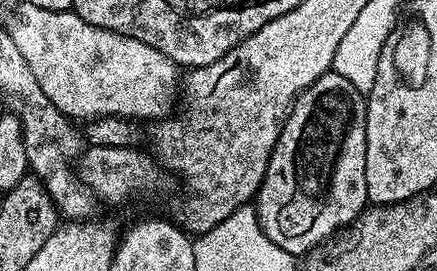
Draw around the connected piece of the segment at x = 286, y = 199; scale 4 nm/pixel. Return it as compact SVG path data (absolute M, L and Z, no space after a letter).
M326 72L292 104L284 126L280 128L280 138L266 167L264 182L256 192L254 204L262 231L294 255L307 254L315 245L321 245L334 233L364 212L369 204L366 191L366 111L368 102L365 94L342 79L342 75Z

